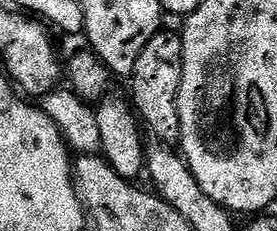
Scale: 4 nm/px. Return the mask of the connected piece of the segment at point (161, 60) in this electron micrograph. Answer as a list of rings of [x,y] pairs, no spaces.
[[[162,29],[143,45],[139,61],[128,80],[133,109],[141,120],[144,130],[154,135],[161,145],[173,145],[181,138],[179,125],[179,85],[183,81],[183,41],[175,30]]]

